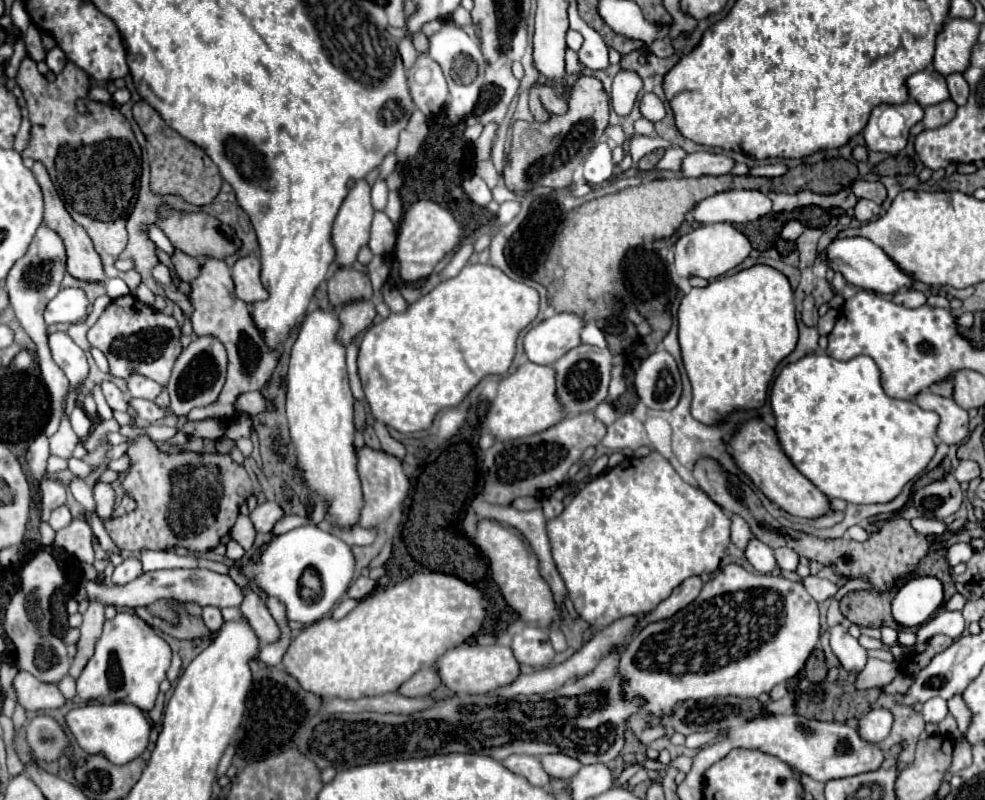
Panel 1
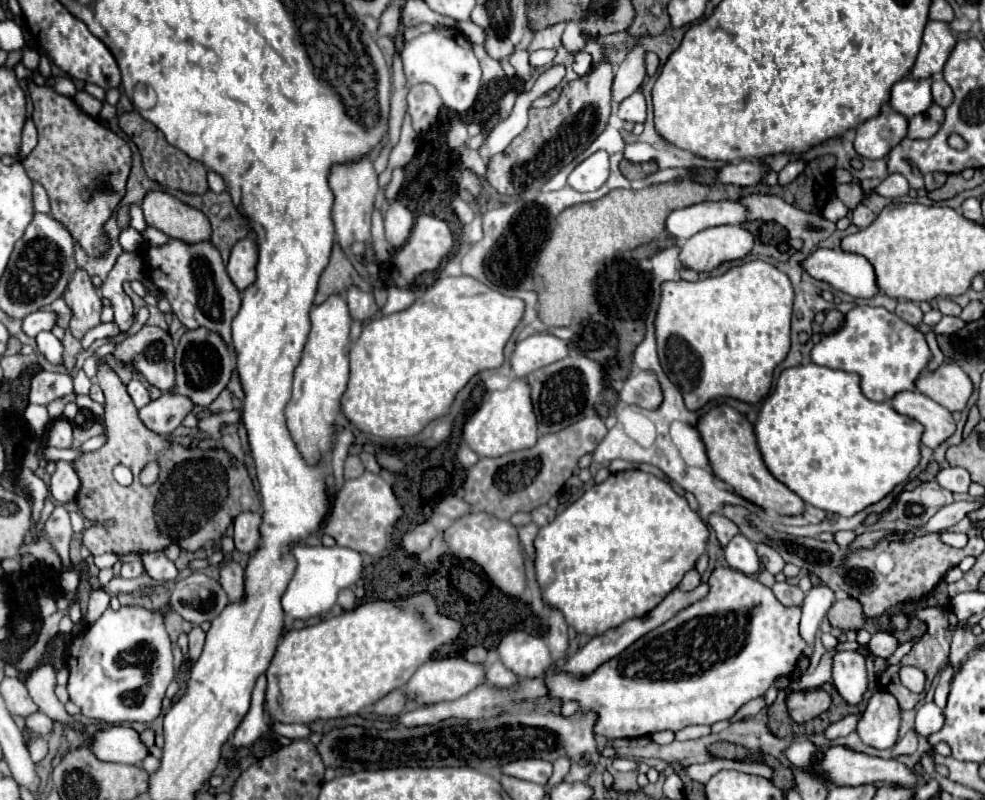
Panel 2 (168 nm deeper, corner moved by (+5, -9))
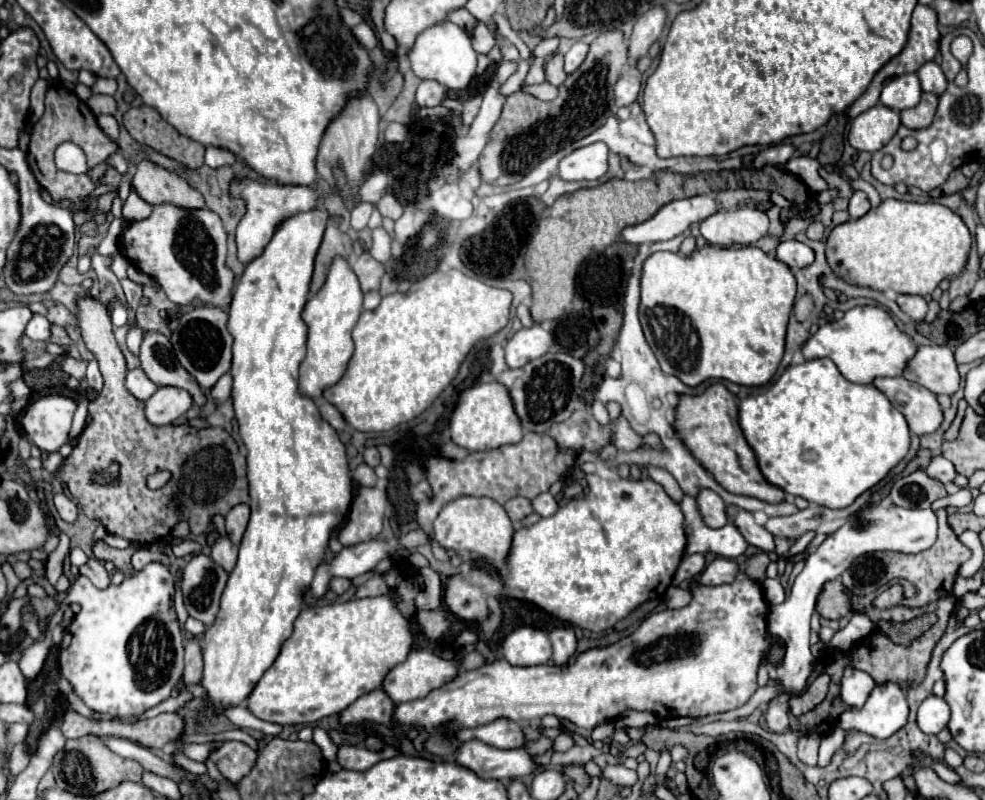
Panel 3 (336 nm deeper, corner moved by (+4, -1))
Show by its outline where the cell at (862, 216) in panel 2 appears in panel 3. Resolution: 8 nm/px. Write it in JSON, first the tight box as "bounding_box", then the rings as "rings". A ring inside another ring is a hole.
{"bounding_box":[849,191,871,219],"rings":[[[855,191],[853,197],[851,197],[851,201],[849,201],[849,213],[851,213],[851,217],[853,217],[853,219],[859,219],[859,217],[863,217],[869,209],[871,209],[871,205],[869,205],[867,195],[865,195],[863,191]]]}

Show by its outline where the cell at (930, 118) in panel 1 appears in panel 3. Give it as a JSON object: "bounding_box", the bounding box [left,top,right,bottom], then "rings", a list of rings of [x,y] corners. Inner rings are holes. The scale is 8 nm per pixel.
{"bounding_box":[899,93,939,129],"rings":[[[925,93],[917,107],[905,109],[905,111],[899,113],[901,115],[901,123],[905,127],[909,127],[909,129],[925,129],[925,127],[929,127],[929,123],[933,123],[933,115],[937,111],[937,103],[939,103],[937,95]]]}

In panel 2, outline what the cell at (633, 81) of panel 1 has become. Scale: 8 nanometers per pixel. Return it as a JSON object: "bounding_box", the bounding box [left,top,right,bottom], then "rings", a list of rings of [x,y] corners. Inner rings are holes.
{"bounding_box":[612,45,646,101],"rings":[[[634,45],[626,59],[616,67],[616,77],[614,77],[614,87],[612,87],[612,95],[614,101],[626,99],[628,95],[632,95],[632,91],[640,89],[642,79],[646,75],[646,51],[640,45]]]}

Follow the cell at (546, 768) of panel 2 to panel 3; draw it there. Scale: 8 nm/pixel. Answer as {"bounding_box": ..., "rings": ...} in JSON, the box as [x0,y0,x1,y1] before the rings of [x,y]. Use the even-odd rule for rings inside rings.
{"bounding_box":[457,739,537,779],"rings":[[[477,739],[467,741],[459,747],[457,763],[475,771],[483,779],[515,779],[525,777],[537,771],[537,763],[533,755],[519,747],[519,749],[497,749],[485,745]]]}

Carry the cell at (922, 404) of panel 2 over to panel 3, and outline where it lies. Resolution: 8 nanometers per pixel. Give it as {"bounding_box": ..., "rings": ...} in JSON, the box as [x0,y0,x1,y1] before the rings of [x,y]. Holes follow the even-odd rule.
{"bounding_box":[873,377,943,435],"rings":[[[879,377],[873,385],[887,395],[895,409],[899,409],[911,433],[927,435],[935,433],[943,423],[943,409],[929,389],[921,387],[919,383],[911,383],[905,377]]]}

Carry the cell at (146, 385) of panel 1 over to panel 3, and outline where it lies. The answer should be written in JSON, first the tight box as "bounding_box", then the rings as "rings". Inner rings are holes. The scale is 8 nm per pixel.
{"bounding_box":[125,369,159,401],"rings":[[[131,369],[127,371],[127,381],[125,381],[127,389],[131,395],[135,395],[139,401],[149,399],[159,387],[143,373],[143,369]]]}

